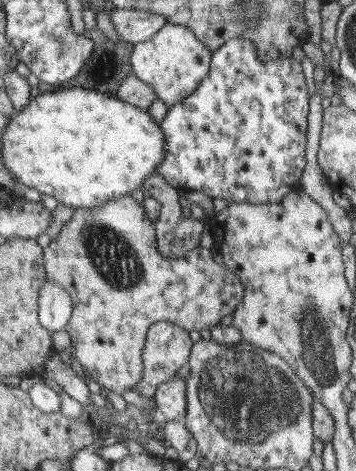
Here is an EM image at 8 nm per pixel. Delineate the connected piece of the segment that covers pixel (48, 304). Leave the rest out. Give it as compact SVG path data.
M48 279L41 290L41 311L43 326L51 332L67 330L74 317L74 300L71 292L59 282Z

